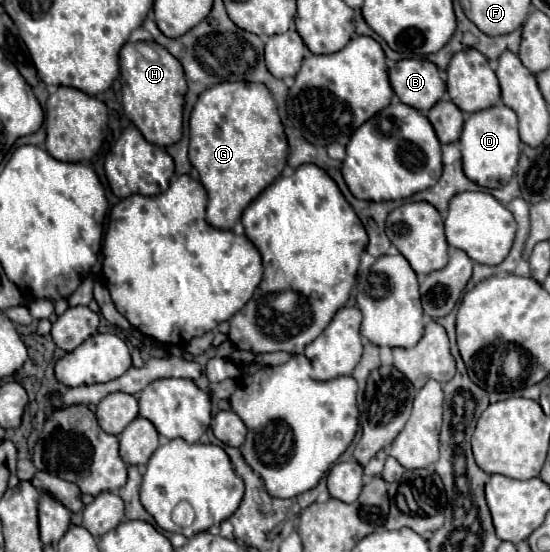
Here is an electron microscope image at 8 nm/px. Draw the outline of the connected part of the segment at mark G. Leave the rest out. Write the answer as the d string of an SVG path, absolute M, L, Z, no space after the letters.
M234 81L200 93L190 115L188 157L208 193L206 221L216 229L232 229L246 205L280 177L288 157L284 127L266 85Z

